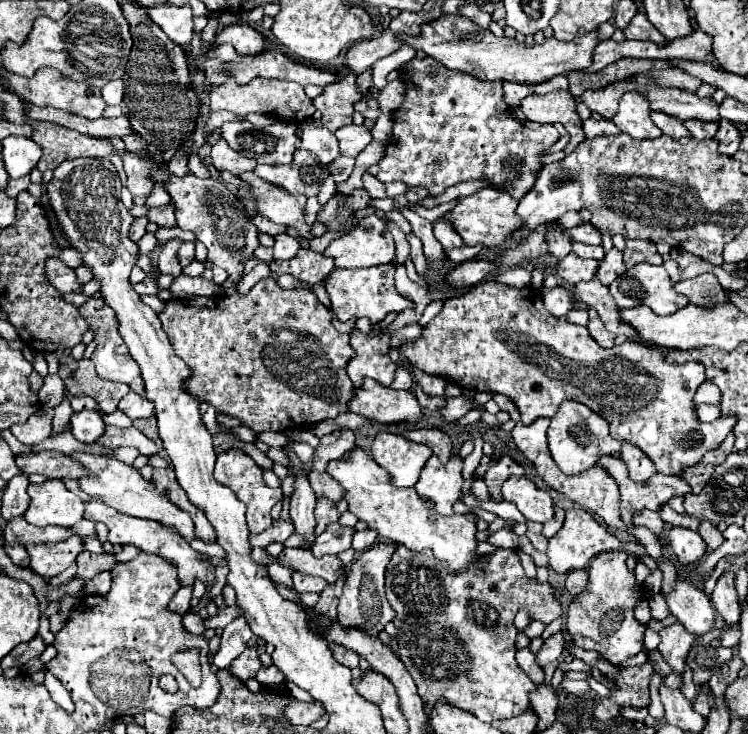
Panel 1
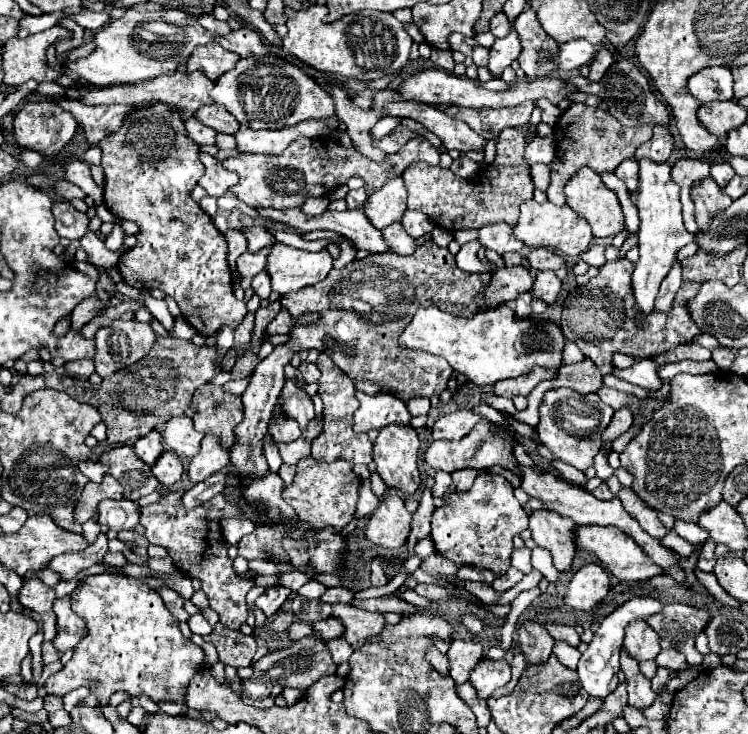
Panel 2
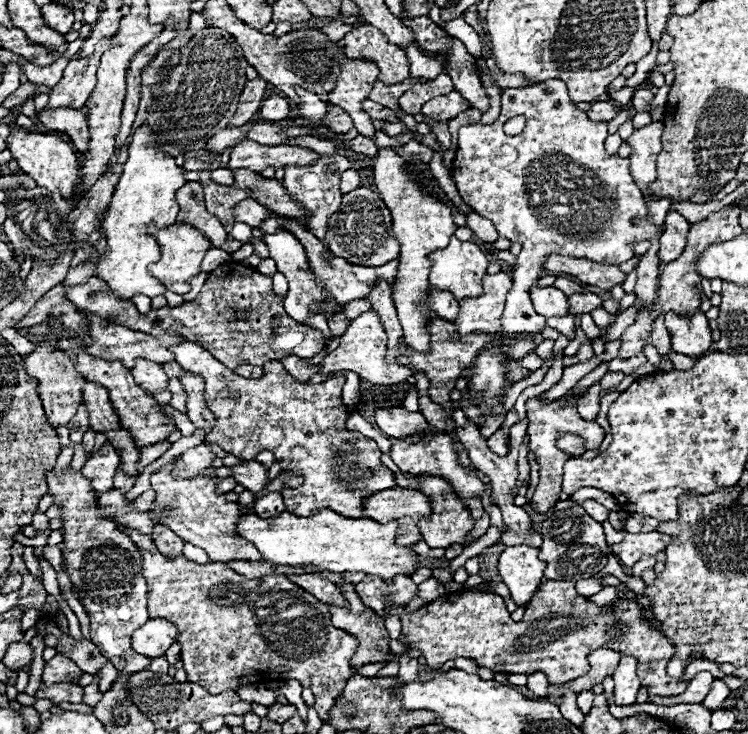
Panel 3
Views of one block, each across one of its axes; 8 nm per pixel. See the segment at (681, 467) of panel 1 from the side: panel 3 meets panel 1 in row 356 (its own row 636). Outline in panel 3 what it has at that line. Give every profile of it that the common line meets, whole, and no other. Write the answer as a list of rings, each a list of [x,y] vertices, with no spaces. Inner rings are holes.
[[[544,580],[526,606],[526,614],[520,622],[510,618],[502,596],[490,592],[446,594],[414,612],[406,612],[400,606],[386,606],[386,610],[398,612],[402,634],[412,648],[422,650],[422,656],[430,666],[442,666],[448,660],[464,656],[494,672],[532,674],[540,670],[550,684],[558,686],[588,674],[588,654],[606,646],[638,658],[638,676],[650,694],[682,694],[692,678],[686,674],[682,674],[682,678],[668,676],[666,668],[676,654],[676,646],[654,626],[654,618],[646,616],[646,610],[630,598],[622,598],[622,604],[616,600],[612,606],[612,612],[604,612],[602,606],[596,606],[576,592],[576,582]],[[648,662],[658,662],[658,668],[644,668],[642,664]]]

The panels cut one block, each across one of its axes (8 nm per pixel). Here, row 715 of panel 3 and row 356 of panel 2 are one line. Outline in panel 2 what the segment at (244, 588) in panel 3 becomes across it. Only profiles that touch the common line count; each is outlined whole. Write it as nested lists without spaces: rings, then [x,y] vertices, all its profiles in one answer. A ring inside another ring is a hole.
[[[324,352],[318,356],[316,366],[322,372],[320,382],[318,382],[318,386],[320,386],[318,396],[324,402],[324,425],[323,433],[312,441],[312,457],[317,461],[327,463],[342,458],[352,464],[370,464],[372,462],[372,442],[368,438],[368,434],[356,434],[352,430],[352,416],[358,408],[358,400],[354,396],[354,382]]]

